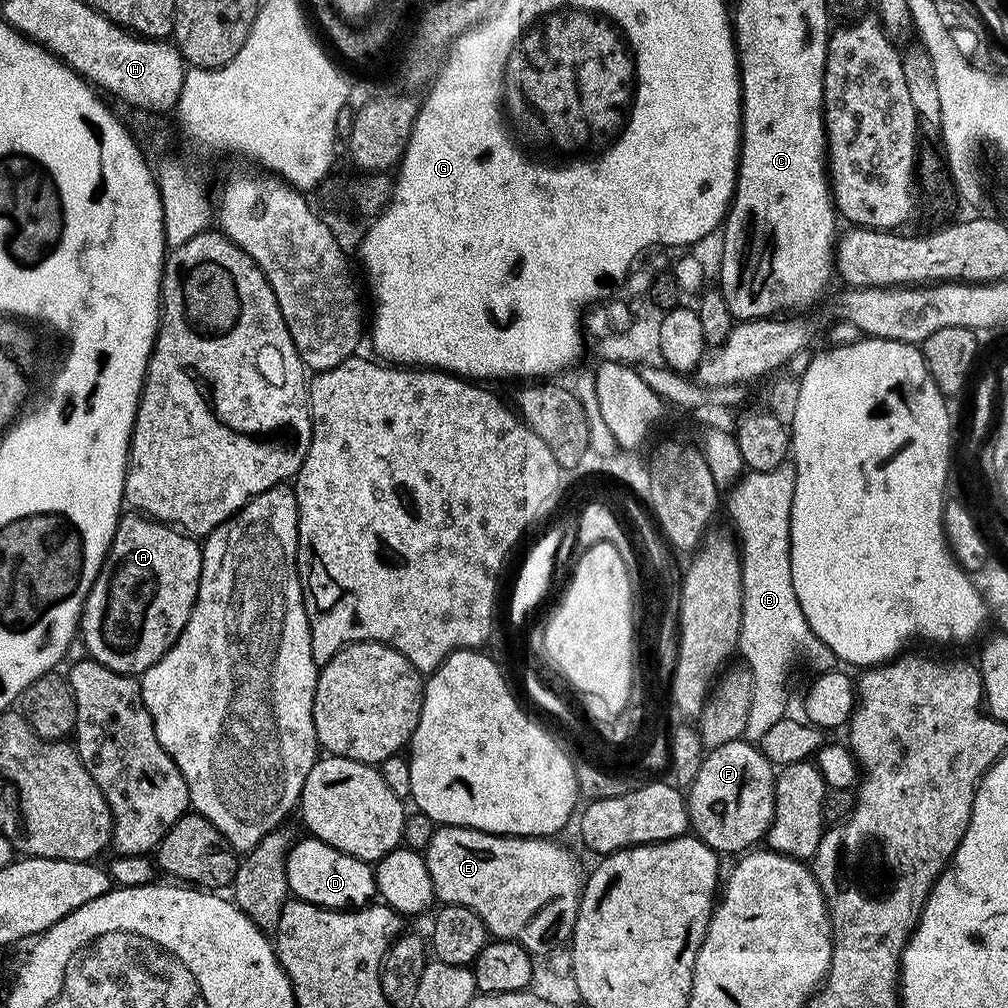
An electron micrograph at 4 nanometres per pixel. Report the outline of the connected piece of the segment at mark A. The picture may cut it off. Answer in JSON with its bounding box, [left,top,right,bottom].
[79,511,202,677]

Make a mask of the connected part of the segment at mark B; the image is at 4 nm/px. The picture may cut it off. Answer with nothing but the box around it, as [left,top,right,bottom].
[727,462,837,742]

